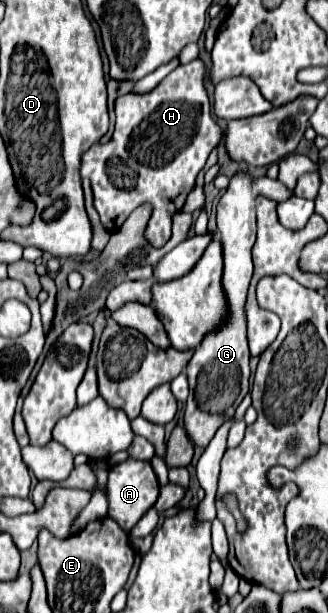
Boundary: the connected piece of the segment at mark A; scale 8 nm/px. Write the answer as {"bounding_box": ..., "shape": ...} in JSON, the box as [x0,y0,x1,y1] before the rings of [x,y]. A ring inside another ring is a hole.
{"bounding_box":[106,459,159,533],"shape":[[[127,459],[109,469],[106,492],[108,515],[111,515],[121,525],[123,531],[129,533],[133,529],[133,525],[147,513],[147,509],[155,505],[157,495],[159,495],[159,483],[149,461]]]}

